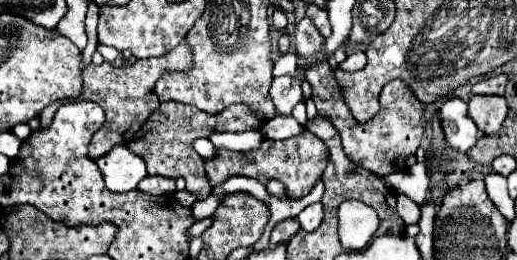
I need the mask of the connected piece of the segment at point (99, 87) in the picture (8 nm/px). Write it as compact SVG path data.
M183 38L179 46L175 46L173 50L169 50L169 54L163 54L161 58L137 60L135 64L127 64L127 66L115 66L107 60L99 66L89 64L83 70L85 92L81 98L97 102L105 110L105 124L101 126L101 130L93 134L89 156L97 160L103 154L107 154L113 146L131 140L137 134L137 130L145 124L145 120L153 114L153 110L157 110L159 106L159 98L155 94L155 82L161 78L165 70L187 70L189 62L193 62L193 58L189 58L189 44Z

